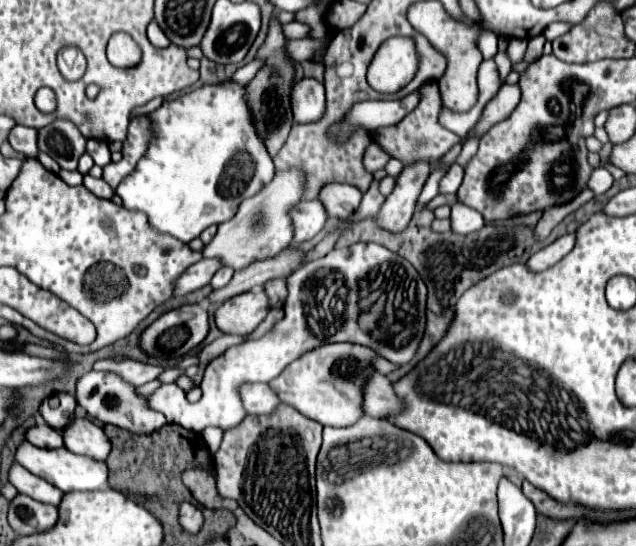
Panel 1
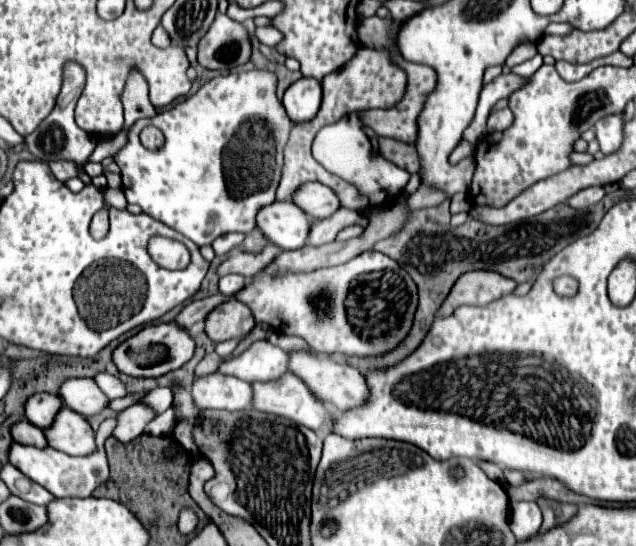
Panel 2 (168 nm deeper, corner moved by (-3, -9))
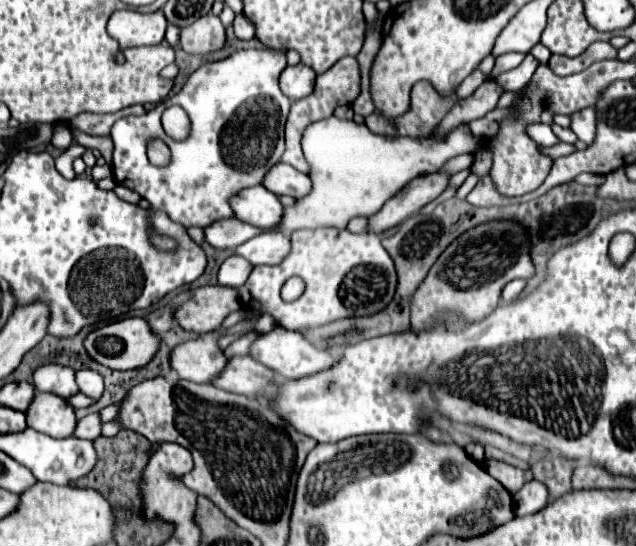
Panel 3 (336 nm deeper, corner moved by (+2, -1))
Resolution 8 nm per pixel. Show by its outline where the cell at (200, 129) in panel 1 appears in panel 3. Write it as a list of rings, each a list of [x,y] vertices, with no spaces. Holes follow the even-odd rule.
[[[268,48],[238,50],[220,62],[208,62],[208,64],[200,66],[188,78],[188,82],[184,84],[184,88],[176,96],[156,104],[146,114],[120,118],[112,126],[112,142],[114,142],[112,172],[114,172],[114,180],[120,186],[134,190],[144,200],[148,200],[152,212],[162,210],[170,216],[170,220],[182,224],[184,228],[190,228],[190,226],[206,228],[206,226],[214,224],[216,220],[234,218],[230,198],[244,188],[262,184],[266,178],[266,172],[270,172],[270,168],[280,162],[280,156],[284,152],[284,122],[286,122],[290,104],[292,104],[278,88],[278,76],[284,68],[286,68],[286,54],[284,52],[268,50]],[[172,104],[182,106],[186,110],[186,114],[190,116],[190,134],[186,140],[170,138],[160,124],[162,112]],[[148,138],[162,138],[168,144],[168,148],[172,152],[168,166],[158,168],[158,166],[150,164],[150,160],[146,158]]]

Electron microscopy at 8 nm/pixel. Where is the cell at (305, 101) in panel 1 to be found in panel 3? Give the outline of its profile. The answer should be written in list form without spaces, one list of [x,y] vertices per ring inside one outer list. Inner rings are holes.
[[[304,64],[286,66],[284,72],[280,74],[280,90],[292,102],[302,100],[314,90],[314,78],[316,74]]]

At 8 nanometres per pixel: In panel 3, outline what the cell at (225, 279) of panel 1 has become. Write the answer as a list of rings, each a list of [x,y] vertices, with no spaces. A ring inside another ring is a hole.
[[[230,256],[222,262],[220,266],[220,272],[218,272],[218,284],[220,286],[230,286],[230,288],[240,288],[250,272],[252,272],[254,266],[250,266],[244,258],[240,256]]]

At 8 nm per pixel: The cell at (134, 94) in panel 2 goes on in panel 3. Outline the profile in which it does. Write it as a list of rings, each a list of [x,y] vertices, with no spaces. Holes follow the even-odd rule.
[[[128,106],[120,112],[114,112],[114,114],[90,114],[90,112],[84,112],[84,114],[78,114],[72,124],[80,130],[84,130],[86,134],[90,136],[110,136],[110,128],[114,126],[116,120],[124,118],[124,116],[130,116],[130,114],[144,114],[144,106]]]

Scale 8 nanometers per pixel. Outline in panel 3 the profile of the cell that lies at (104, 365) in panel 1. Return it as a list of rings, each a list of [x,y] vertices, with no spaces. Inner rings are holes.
[[[78,370],[76,372],[76,382],[82,394],[100,398],[104,392],[104,378],[96,370]]]

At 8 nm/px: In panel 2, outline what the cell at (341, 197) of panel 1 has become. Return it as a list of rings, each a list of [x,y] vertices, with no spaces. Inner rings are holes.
[[[319,182],[301,184],[301,188],[293,194],[293,202],[309,218],[317,218],[317,220],[329,218],[339,208],[339,200],[335,200],[335,194]]]

